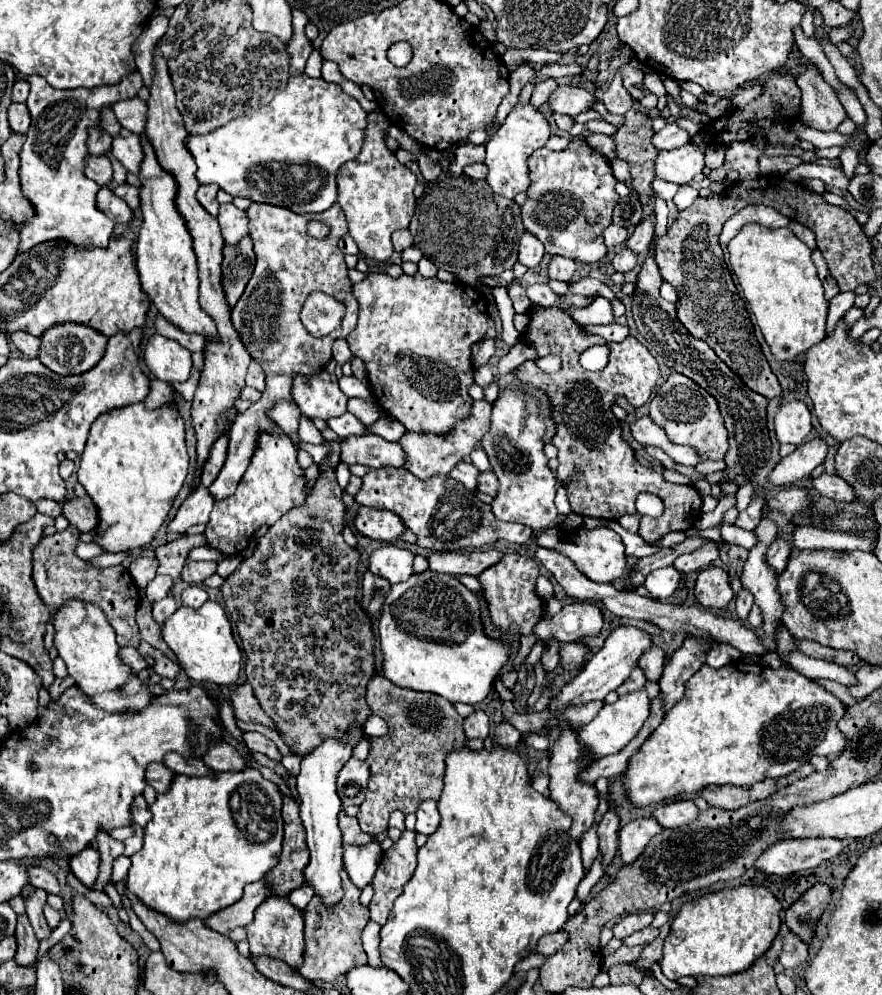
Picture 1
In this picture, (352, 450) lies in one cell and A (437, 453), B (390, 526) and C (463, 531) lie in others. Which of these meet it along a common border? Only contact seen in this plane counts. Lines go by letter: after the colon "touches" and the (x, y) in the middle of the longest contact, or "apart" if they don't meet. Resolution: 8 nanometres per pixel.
A: touches (403, 452)
B: apart
C: touches (387, 466)

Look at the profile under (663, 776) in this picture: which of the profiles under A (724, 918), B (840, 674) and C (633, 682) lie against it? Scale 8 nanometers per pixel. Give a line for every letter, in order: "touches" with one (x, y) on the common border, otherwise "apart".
A: apart
B: touches (800, 674)
C: apart

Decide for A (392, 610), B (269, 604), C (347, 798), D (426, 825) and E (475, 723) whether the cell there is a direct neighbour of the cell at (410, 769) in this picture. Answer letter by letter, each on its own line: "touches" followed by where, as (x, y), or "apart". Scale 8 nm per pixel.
A: touches (417, 690)
B: touches (365, 695)
C: touches (367, 781)
D: touches (424, 801)
E: touches (463, 729)

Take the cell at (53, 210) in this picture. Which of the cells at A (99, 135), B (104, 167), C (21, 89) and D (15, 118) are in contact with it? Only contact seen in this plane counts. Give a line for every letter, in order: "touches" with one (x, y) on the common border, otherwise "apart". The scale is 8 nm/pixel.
A: touches (87, 136)
B: touches (89, 177)
C: touches (29, 89)
D: touches (29, 118)

